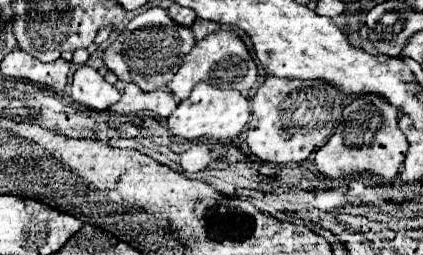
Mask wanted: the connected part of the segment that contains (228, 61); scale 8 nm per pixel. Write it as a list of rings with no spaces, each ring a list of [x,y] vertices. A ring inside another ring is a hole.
[[[221,29],[221,31],[209,33],[203,41],[195,43],[195,47],[183,59],[183,65],[179,67],[179,71],[167,83],[167,91],[173,93],[179,101],[183,101],[189,97],[191,89],[201,81],[217,89],[235,89],[235,91],[249,91],[255,85],[257,81],[255,61],[251,59],[245,43],[237,35]]]

